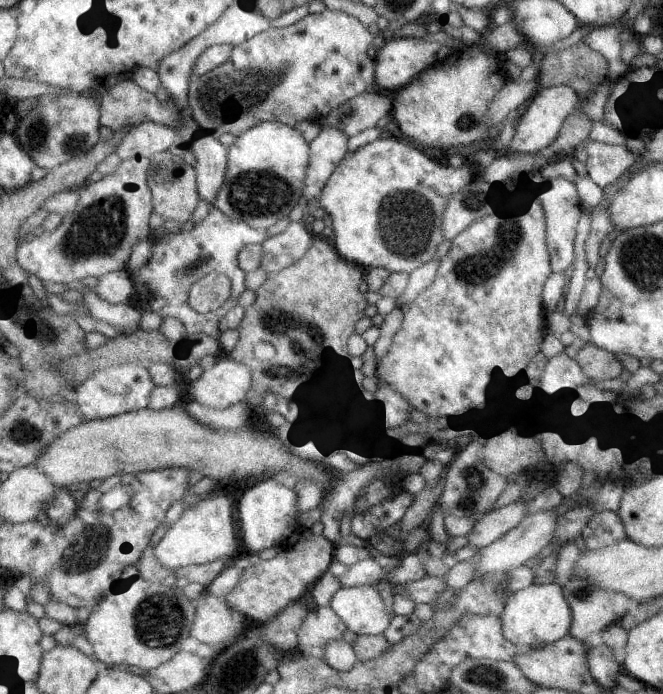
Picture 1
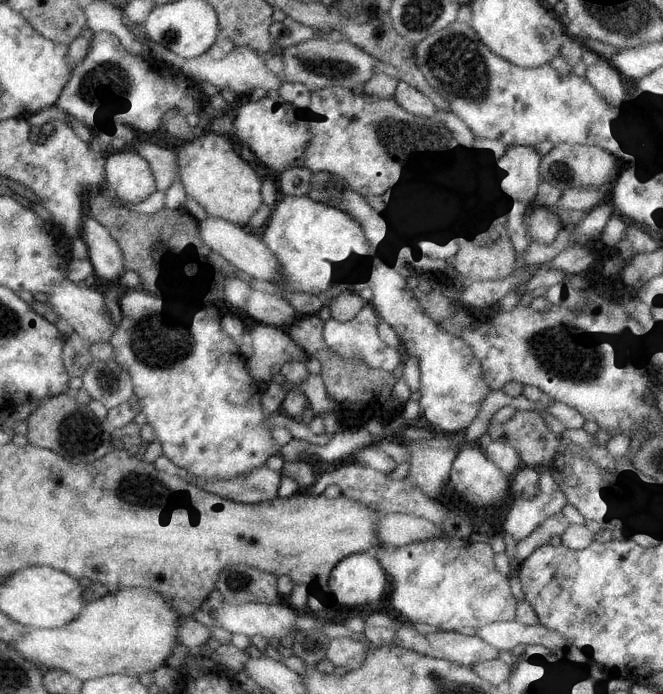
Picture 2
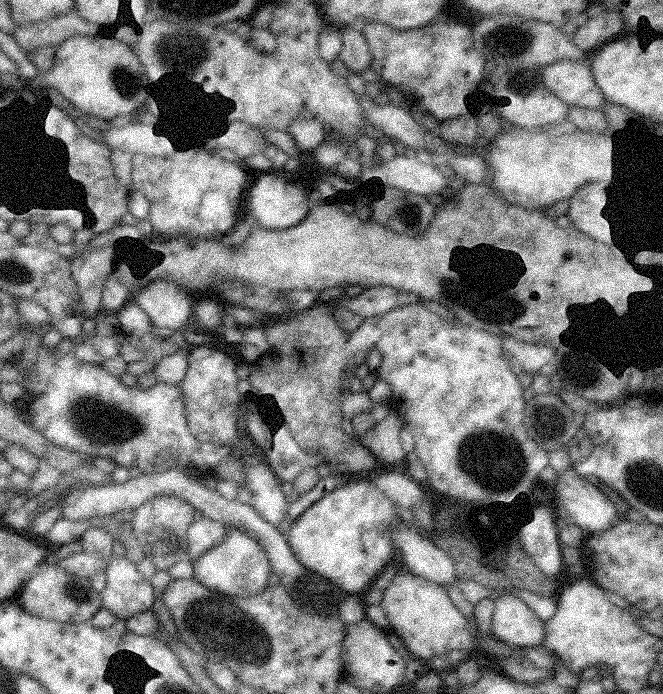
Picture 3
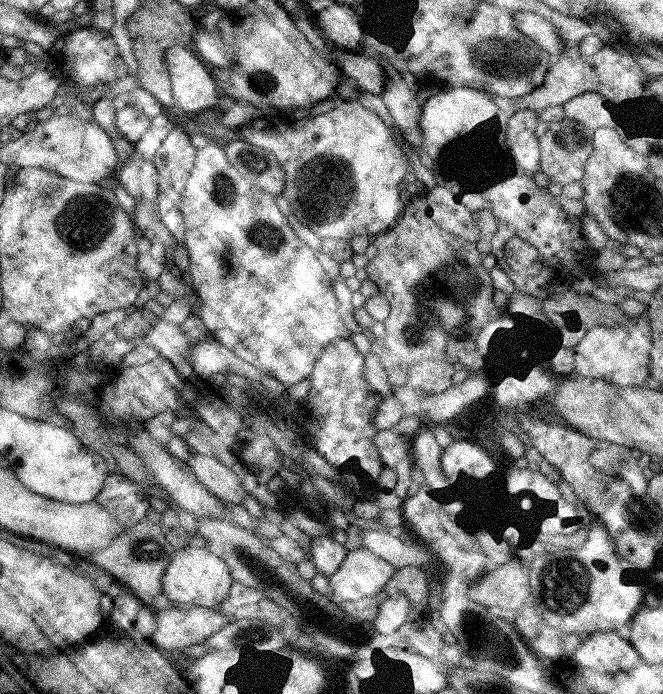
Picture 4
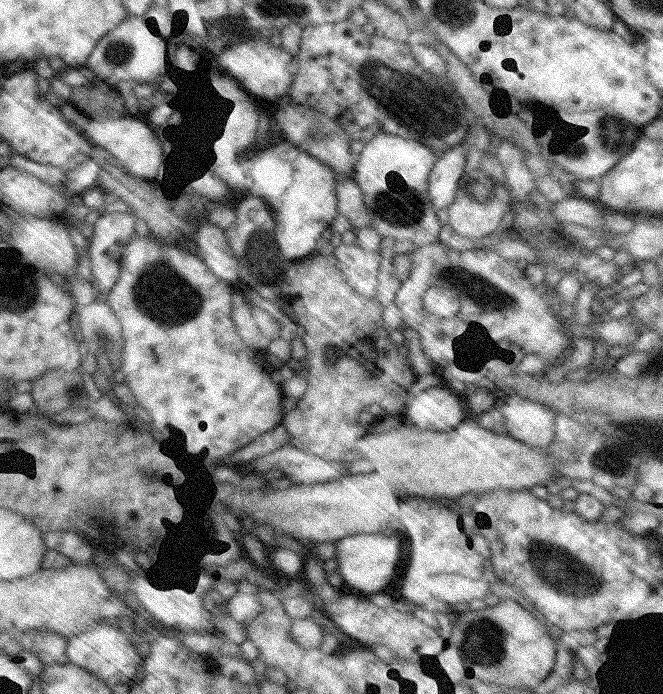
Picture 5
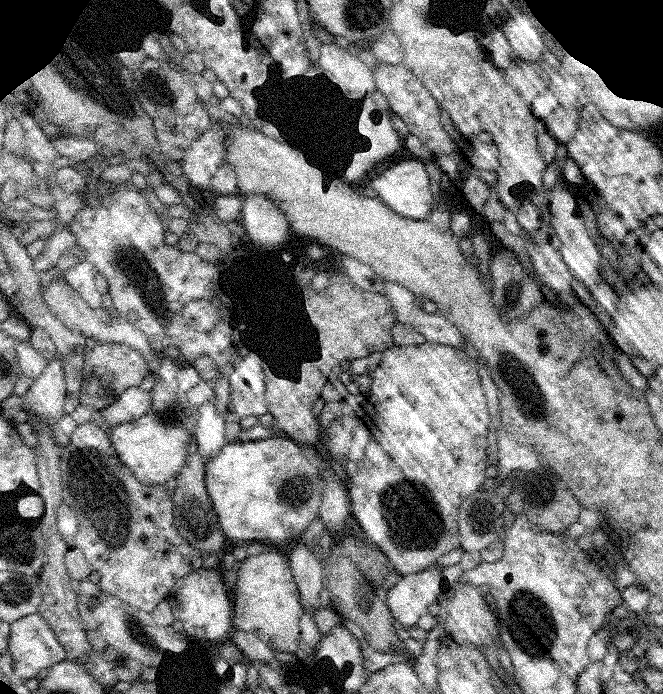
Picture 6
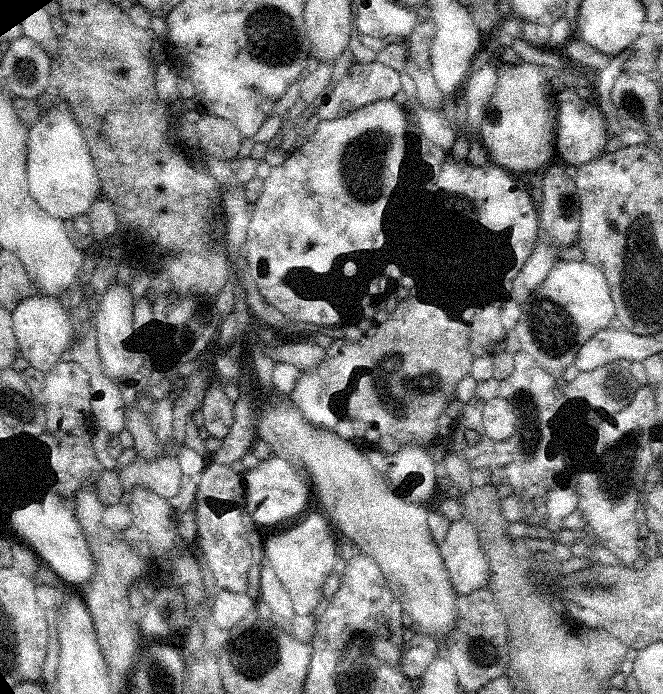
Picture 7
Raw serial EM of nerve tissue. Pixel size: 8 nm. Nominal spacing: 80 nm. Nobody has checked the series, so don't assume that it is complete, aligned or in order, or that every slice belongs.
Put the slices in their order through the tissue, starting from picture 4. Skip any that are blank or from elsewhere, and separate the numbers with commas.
4, 1, 7, 5, 6, 3, 2

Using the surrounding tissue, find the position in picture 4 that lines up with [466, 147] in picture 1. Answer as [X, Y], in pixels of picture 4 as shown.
[271, 109]

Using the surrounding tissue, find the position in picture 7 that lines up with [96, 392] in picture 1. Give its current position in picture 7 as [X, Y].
[478, 569]

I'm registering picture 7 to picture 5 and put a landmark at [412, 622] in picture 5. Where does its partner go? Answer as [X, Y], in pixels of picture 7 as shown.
[246, 558]

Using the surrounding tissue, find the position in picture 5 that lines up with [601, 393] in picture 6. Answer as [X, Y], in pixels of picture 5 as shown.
[83, 510]

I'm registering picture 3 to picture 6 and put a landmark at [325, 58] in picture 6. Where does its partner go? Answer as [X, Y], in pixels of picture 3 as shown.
[125, 146]

